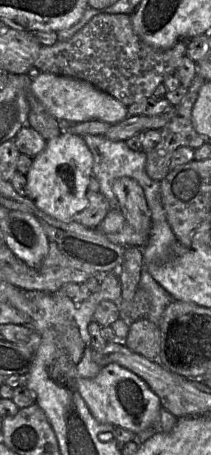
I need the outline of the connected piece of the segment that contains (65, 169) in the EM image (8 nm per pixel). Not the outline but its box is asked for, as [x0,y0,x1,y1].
[25,132,93,222]

